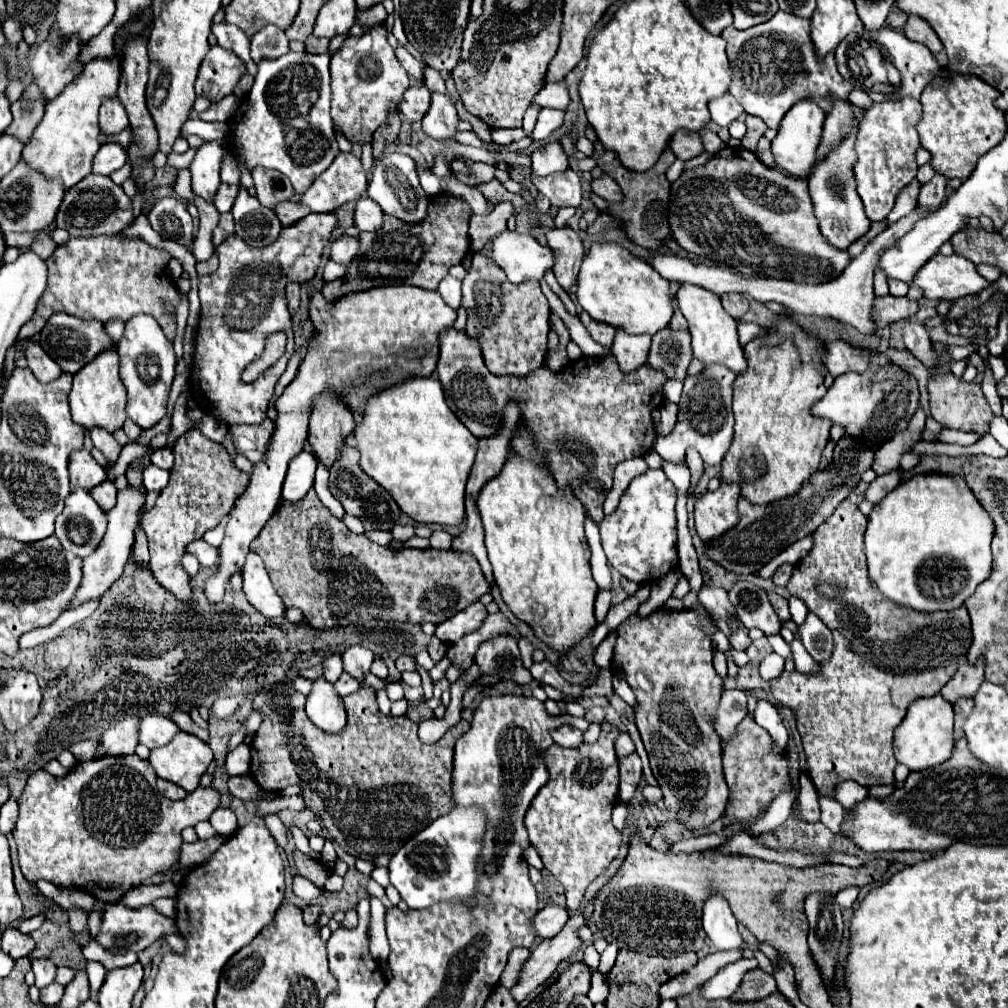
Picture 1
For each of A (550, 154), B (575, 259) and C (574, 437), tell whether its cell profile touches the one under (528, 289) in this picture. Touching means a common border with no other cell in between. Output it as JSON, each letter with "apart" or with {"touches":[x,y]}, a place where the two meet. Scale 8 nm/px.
{"A":"apart","B":"apart","C":{"touches":[487,366]}}

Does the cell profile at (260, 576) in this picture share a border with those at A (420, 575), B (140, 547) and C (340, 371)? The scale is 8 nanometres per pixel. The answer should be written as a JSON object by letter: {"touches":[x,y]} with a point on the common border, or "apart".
{"A":{"touches":[270,578]},"B":"apart","C":{"touches":[244,562]}}

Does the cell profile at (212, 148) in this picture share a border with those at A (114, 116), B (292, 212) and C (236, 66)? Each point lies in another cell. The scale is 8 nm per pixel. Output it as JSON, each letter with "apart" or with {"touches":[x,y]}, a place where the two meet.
{"A":"apart","B":"apart","C":"apart"}

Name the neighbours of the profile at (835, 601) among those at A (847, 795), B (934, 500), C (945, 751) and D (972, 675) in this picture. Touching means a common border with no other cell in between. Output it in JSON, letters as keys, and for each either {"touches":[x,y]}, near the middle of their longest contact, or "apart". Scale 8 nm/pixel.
{"A":{"touches":[846,780]},"B":{"touches":[886,596]},"C":{"touches":[903,719]},"D":{"touches":[952,676]}}

